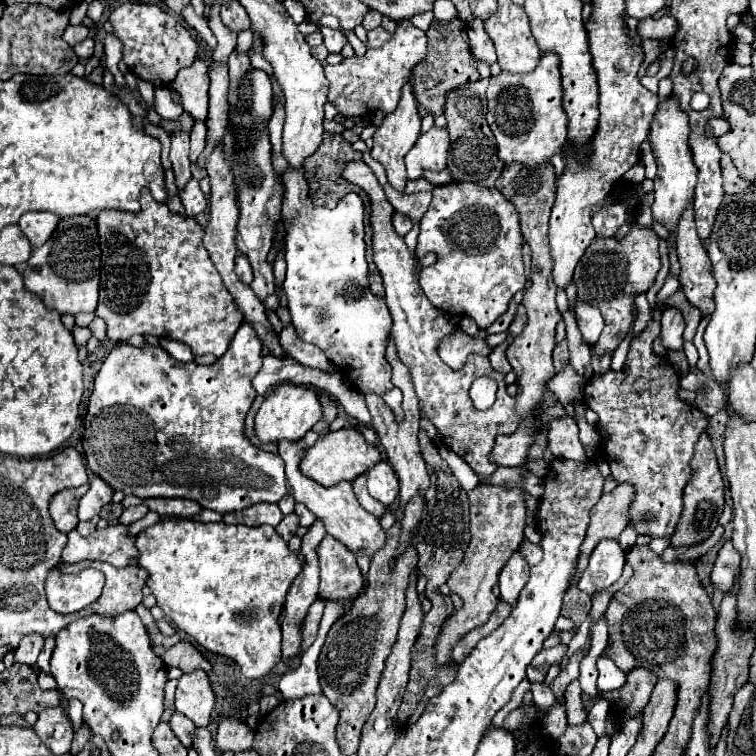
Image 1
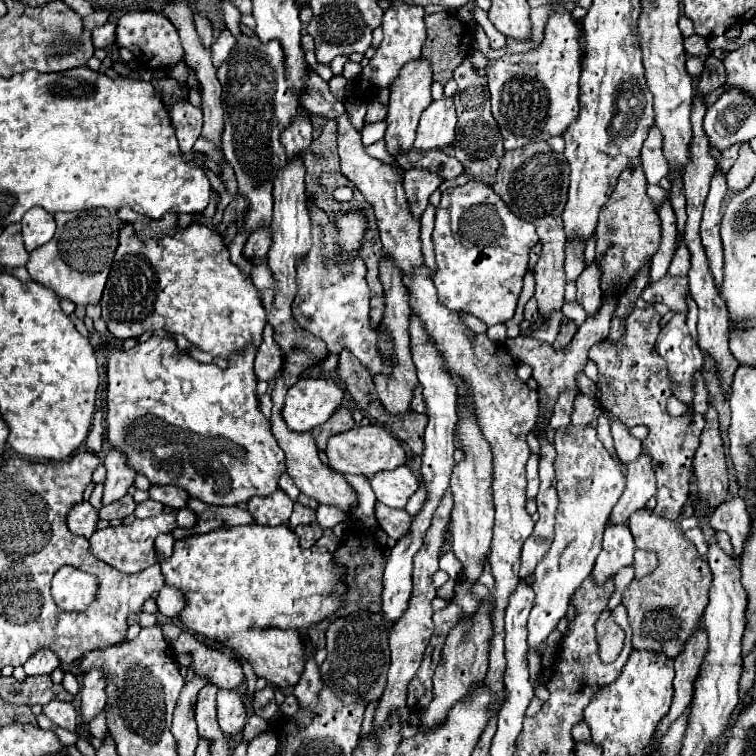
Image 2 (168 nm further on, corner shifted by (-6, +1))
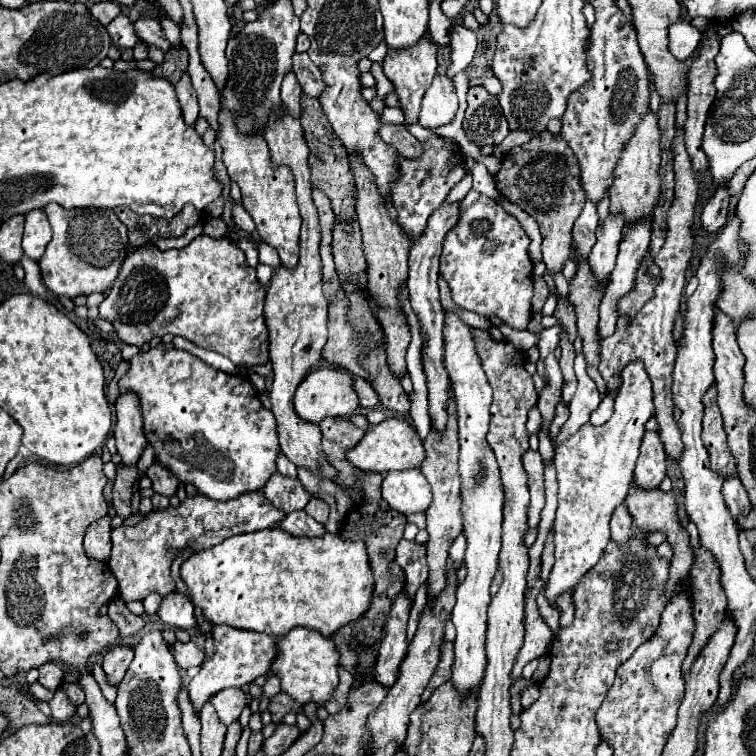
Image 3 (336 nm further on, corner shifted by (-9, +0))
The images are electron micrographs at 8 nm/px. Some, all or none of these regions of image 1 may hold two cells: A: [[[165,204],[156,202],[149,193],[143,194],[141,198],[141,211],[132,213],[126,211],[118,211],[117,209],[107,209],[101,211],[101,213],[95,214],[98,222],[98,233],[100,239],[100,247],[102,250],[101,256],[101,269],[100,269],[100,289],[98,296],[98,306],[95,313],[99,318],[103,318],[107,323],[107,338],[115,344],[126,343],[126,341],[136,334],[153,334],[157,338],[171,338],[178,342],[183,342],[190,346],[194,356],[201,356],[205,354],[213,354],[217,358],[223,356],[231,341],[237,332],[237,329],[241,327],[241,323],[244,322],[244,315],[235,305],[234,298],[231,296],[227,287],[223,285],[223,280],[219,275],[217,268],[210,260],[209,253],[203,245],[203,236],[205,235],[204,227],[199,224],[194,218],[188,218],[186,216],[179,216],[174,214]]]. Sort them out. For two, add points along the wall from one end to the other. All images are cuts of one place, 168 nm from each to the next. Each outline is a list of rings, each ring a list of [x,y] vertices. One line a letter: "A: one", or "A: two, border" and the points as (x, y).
A: one

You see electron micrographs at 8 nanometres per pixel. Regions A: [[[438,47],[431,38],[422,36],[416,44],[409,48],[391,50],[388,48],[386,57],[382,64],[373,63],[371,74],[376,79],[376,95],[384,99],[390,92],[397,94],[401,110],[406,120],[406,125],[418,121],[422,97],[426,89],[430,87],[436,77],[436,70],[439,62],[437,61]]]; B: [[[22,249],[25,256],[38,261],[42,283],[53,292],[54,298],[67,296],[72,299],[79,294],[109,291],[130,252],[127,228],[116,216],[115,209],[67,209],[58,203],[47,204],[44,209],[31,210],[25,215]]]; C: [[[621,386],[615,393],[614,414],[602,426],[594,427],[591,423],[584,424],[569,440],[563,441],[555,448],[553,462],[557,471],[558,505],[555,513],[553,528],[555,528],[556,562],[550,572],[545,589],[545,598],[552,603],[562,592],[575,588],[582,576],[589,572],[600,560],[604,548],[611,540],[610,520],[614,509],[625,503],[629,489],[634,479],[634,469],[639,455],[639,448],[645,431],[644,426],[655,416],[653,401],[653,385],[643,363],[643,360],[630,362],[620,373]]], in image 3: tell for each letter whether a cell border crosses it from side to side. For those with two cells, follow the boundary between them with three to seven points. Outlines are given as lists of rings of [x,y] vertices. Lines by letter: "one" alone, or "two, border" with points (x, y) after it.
A: two, border (382, 64), (383, 73), (393, 84), (395, 91)
B: two, border (44, 209), (43, 212), (50, 224), (52, 235), (39, 260)
C: one

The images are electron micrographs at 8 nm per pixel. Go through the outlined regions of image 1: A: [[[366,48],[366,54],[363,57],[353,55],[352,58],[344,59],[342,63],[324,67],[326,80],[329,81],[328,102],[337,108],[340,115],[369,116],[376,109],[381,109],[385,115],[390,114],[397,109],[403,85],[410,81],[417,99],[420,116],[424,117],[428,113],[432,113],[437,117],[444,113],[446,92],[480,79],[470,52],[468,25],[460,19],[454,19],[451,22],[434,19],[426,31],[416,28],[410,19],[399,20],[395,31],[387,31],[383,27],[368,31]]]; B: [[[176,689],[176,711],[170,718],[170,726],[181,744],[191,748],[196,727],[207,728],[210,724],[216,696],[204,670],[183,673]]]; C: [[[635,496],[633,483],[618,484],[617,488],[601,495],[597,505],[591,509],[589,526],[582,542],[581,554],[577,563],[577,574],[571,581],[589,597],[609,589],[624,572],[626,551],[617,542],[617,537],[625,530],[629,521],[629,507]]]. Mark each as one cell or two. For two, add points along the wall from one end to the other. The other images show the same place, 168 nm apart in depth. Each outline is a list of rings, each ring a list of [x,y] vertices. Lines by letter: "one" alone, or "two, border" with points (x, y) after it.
A: two, border (426, 31), (425, 54), (410, 70), (410, 80)
B: two, border (175, 711), (183, 714), (195, 727)
C: two, border (616, 539), (614, 537), (603, 539), (592, 550), (584, 569), (578, 577), (577, 584)

